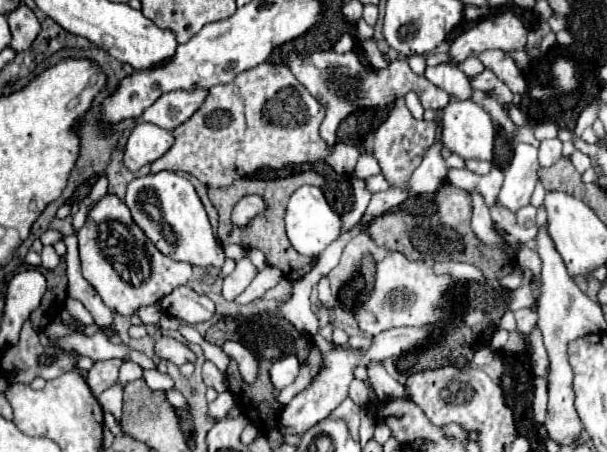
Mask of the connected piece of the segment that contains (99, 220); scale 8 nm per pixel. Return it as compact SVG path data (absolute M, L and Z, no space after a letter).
M107 193L95 201L77 237L83 277L97 289L105 305L119 311L123 317L135 315L135 309L141 305L157 303L175 287L187 285L191 279L191 265L163 255L133 221L125 201L115 193Z

